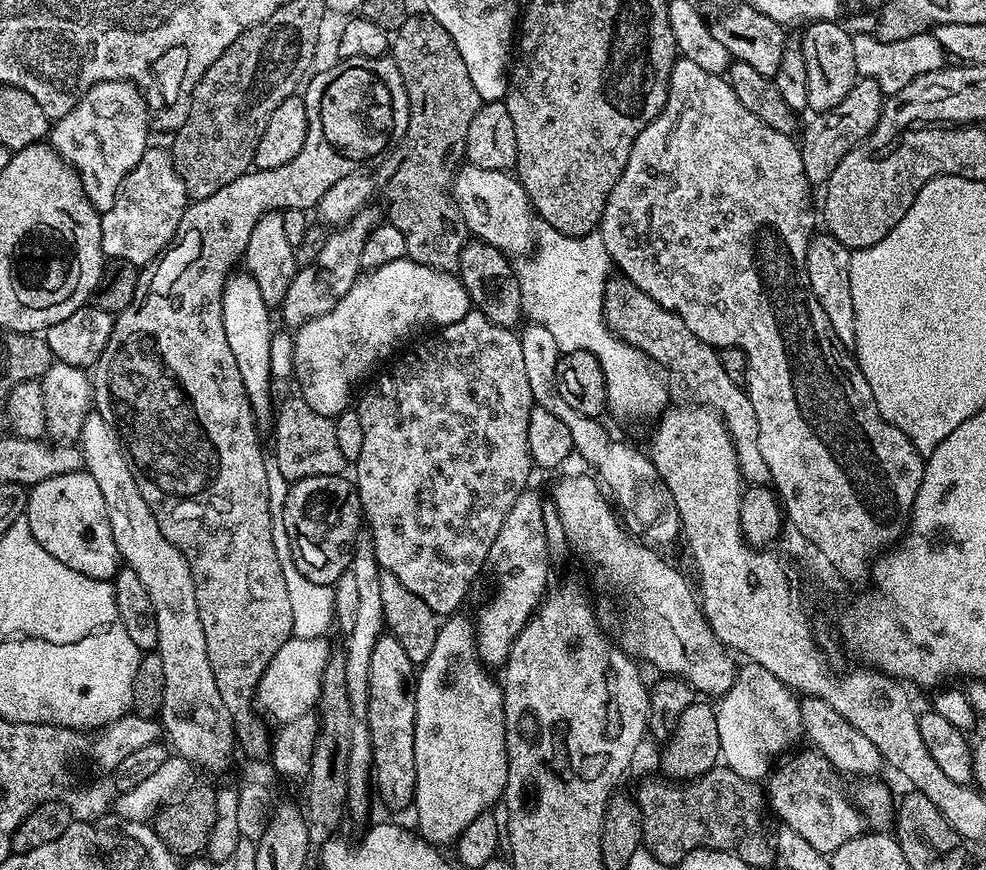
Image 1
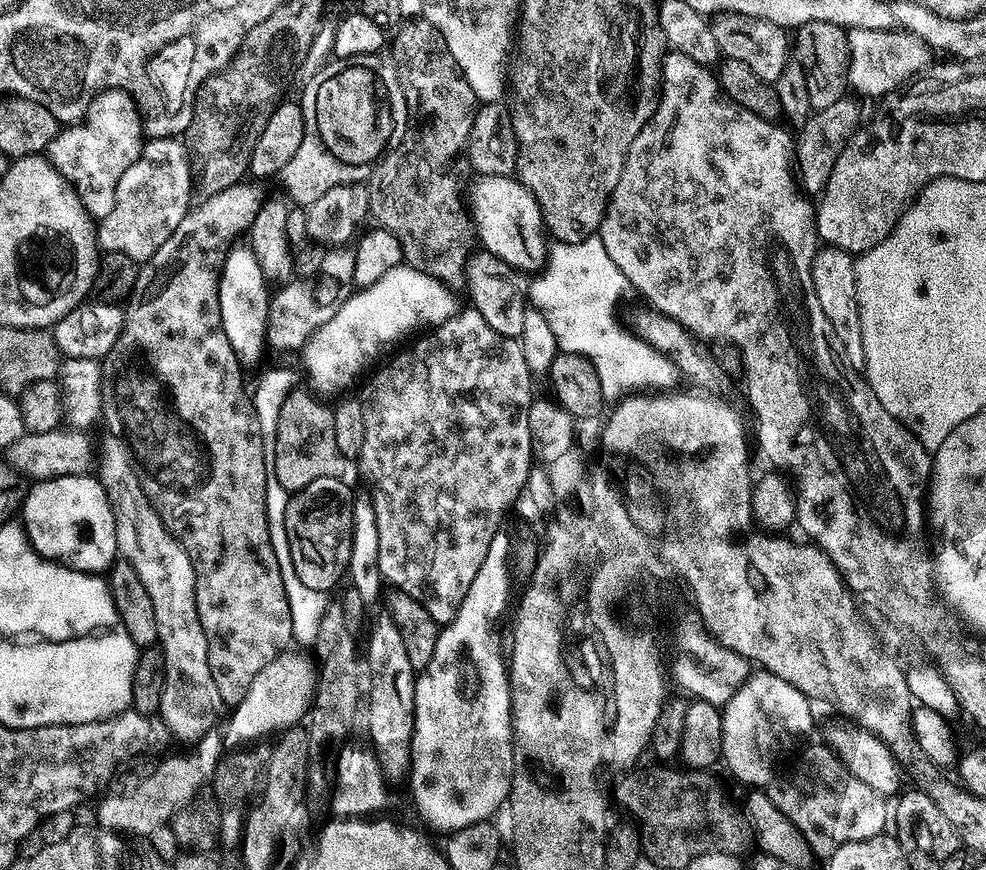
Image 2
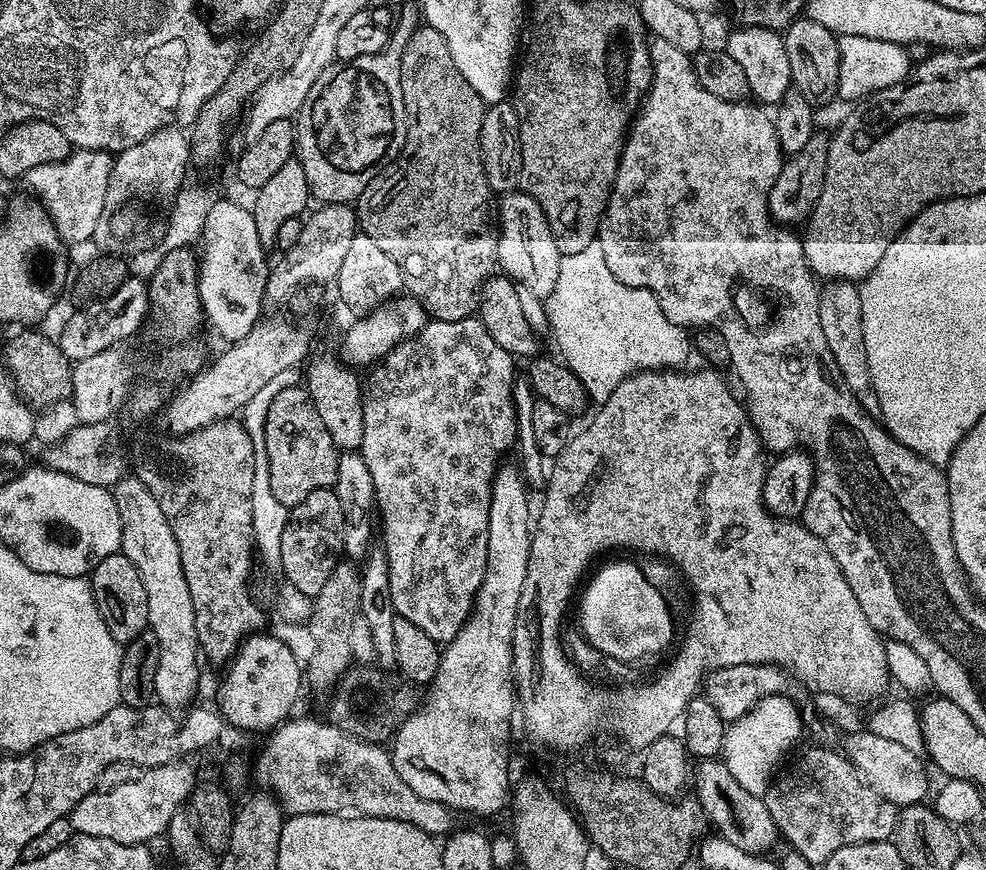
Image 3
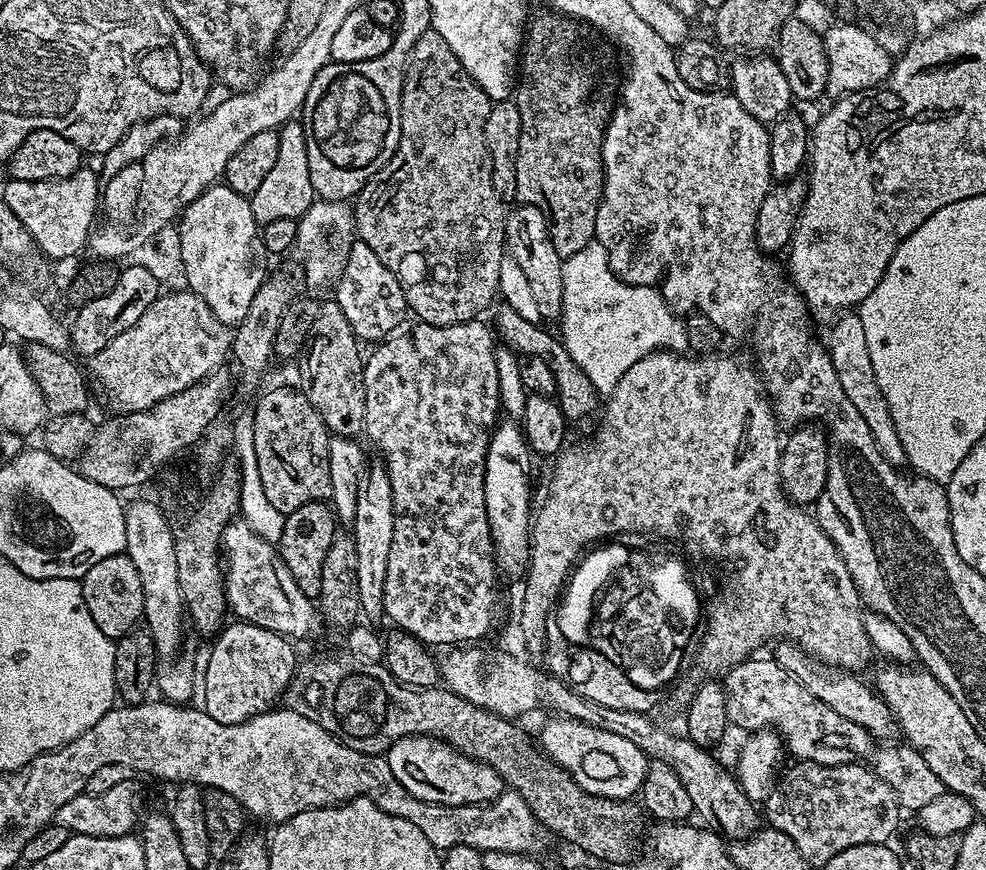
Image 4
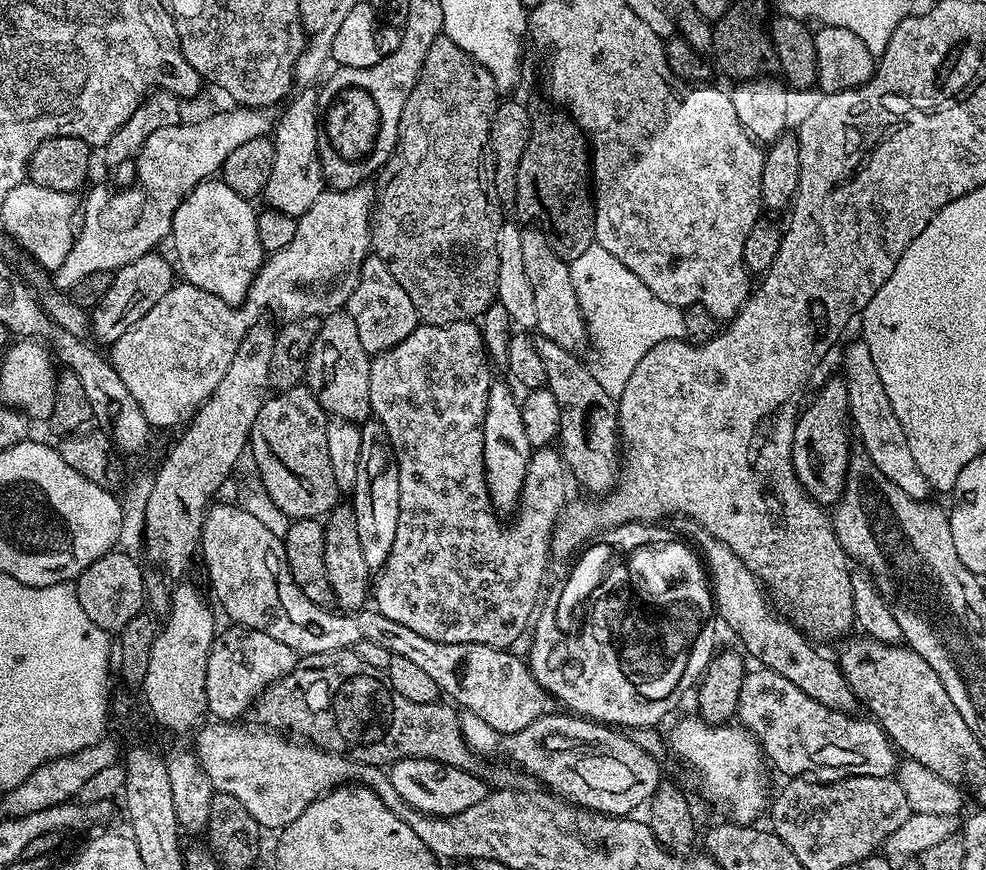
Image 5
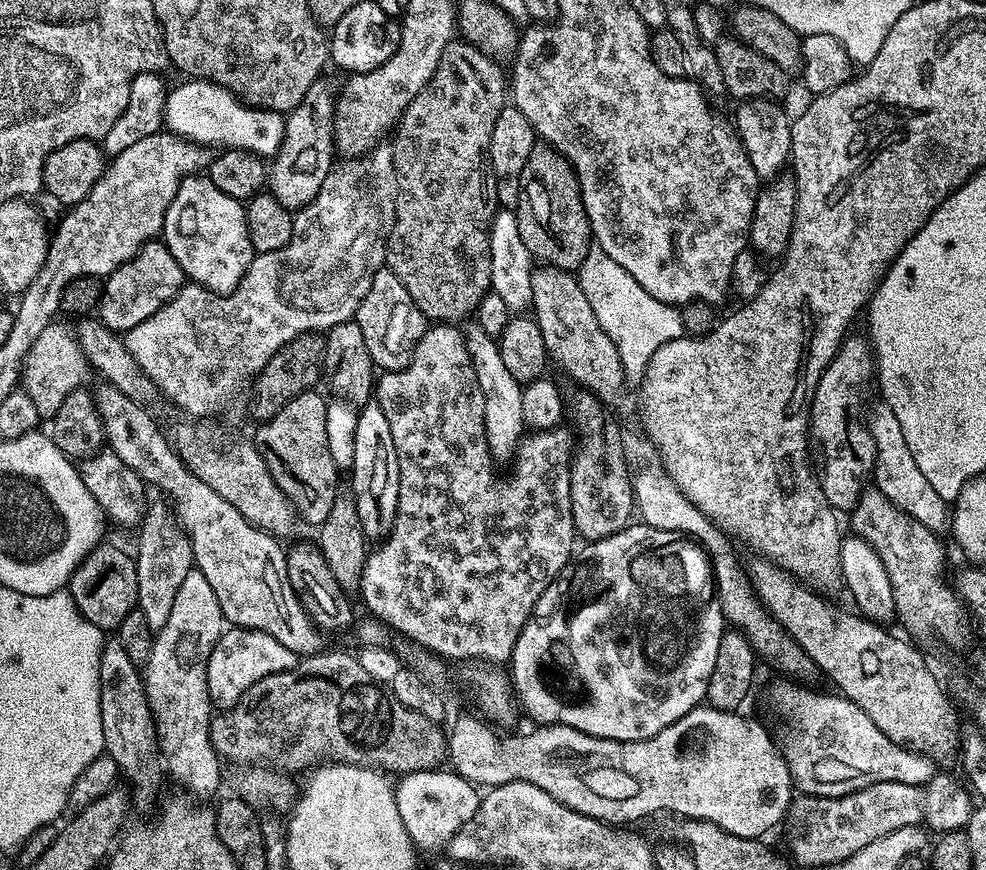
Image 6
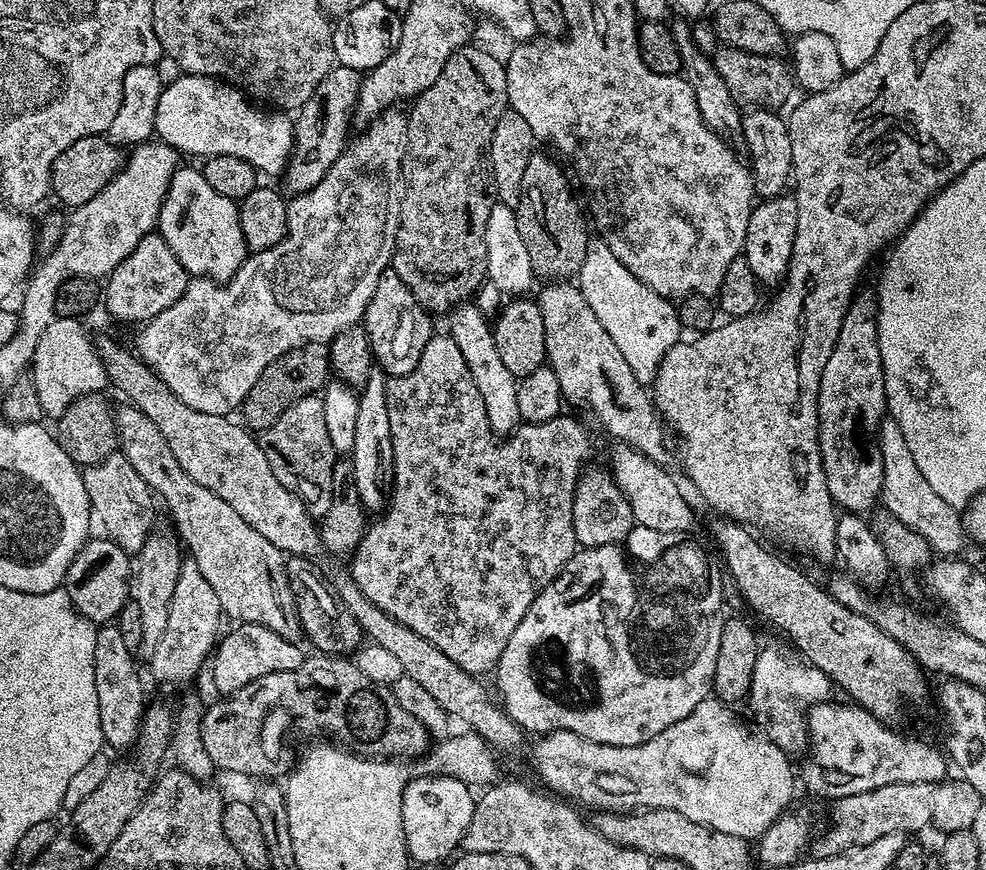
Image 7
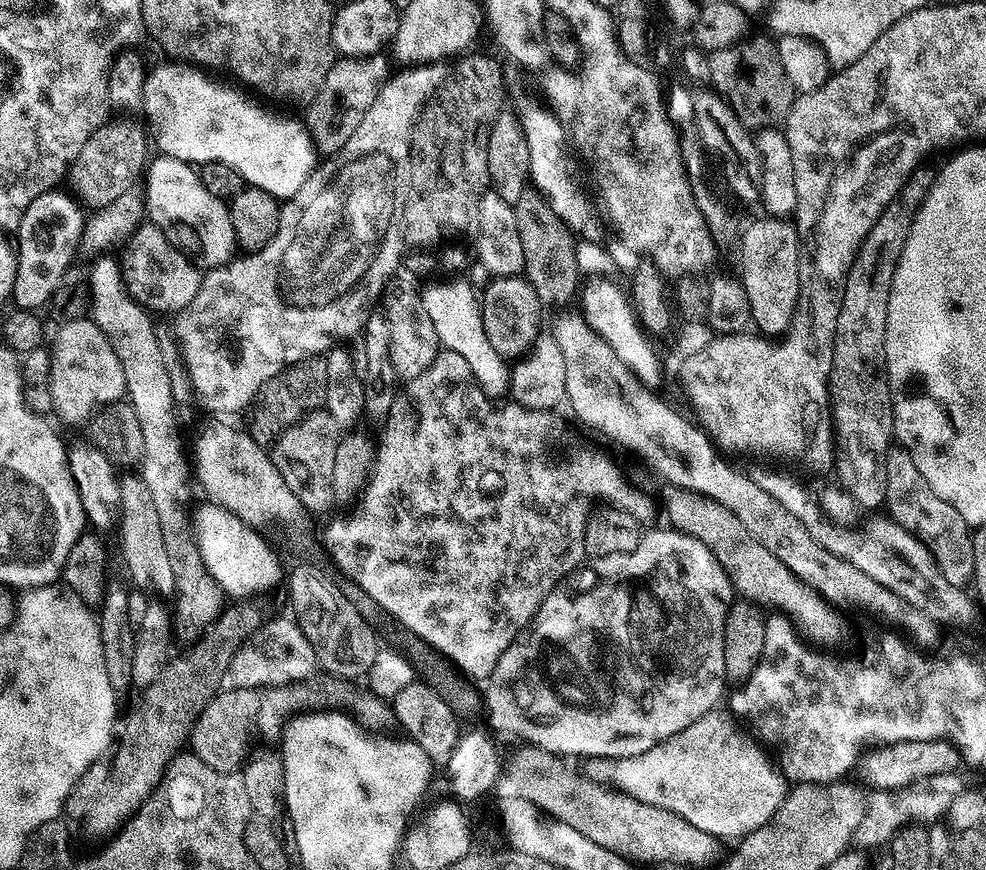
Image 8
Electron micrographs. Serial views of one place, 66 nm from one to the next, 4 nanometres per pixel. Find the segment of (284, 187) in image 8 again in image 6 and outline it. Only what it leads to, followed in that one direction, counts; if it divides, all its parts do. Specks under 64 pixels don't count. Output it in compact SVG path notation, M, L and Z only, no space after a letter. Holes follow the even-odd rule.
M188 78L168 93L164 108L164 123L167 131L196 142L214 140L222 142L225 148L246 148L259 156L271 158L280 149L284 137L285 117L278 112L265 112L259 108L249 108L241 104L231 92L208 80Z

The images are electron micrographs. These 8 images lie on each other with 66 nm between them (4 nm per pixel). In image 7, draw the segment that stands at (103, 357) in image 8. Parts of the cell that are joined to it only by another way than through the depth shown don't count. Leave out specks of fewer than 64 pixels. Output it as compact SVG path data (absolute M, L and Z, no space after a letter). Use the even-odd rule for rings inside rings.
M57 316L50 326L46 326L46 334L38 338L30 365L30 379L34 390L38 390L38 402L42 402L45 417L59 418L75 400L103 393L103 388L109 387L106 366L96 353L93 337L88 337L82 325L80 320Z

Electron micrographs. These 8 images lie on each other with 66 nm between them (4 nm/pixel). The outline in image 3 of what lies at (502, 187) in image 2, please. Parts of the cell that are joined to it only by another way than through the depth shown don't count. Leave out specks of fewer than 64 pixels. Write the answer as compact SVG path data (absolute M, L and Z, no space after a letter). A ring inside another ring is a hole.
M523 190L503 193L498 200L496 258L499 267L514 281L545 301L550 290L554 290L554 282L558 282L560 257L550 222L546 222L546 214L542 214L542 206L538 206L536 199Z

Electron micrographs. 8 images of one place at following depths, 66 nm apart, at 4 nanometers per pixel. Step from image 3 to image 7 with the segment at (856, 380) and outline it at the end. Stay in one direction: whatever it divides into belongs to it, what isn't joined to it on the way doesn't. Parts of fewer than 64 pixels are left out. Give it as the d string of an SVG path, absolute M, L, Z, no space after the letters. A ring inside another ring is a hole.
M885 418L878 425L878 435L880 438L880 453L882 454L882 490L880 491L880 500L884 504L884 510L896 520L902 522L910 530L922 534L926 538L929 547L933 553L941 557L955 557L956 552L963 544L966 544L964 535L964 523L962 516L957 509L950 506L950 502L938 498L938 493L932 489L930 482L926 482L922 470L918 470L918 465L914 463L914 454L910 454L910 446L906 438L902 438L902 430L898 430L898 422L891 418Z

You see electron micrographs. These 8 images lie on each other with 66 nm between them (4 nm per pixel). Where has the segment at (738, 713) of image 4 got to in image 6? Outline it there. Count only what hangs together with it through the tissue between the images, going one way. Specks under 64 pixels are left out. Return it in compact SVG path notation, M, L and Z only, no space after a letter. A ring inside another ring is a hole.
M799 683L776 684L772 693L768 696L768 704L776 715L776 730L774 736L778 741L778 751L784 758L784 762L792 775L793 785L801 793L809 796L842 796L848 792L855 792L872 783L900 782L923 786L929 783L938 772L937 765L924 756L890 742L870 718L854 702L850 702L844 696L831 694L832 696L819 696L808 688L799 688Z

